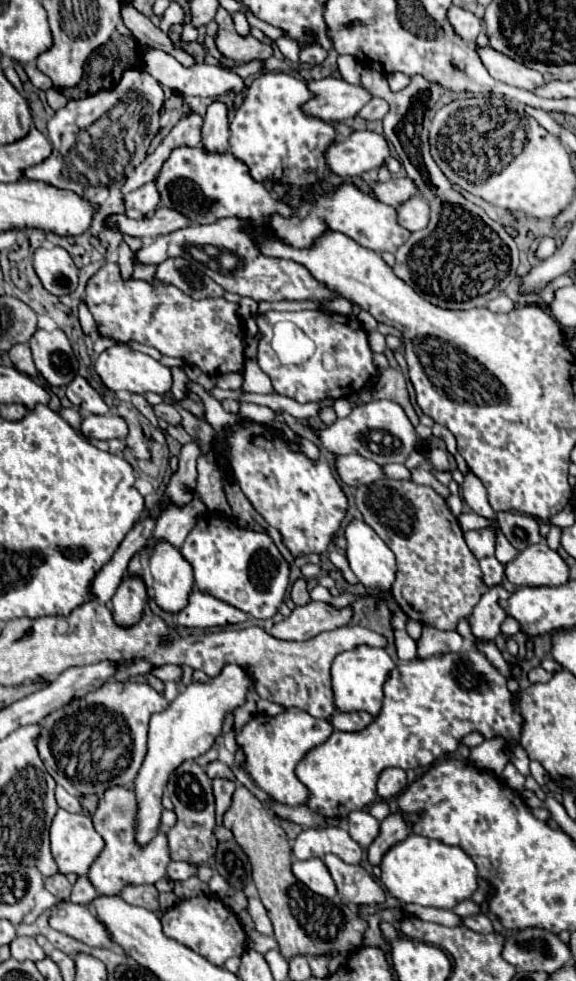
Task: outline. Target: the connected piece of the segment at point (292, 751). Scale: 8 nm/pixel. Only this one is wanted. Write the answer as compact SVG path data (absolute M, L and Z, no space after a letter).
M288 708L278 716L266 716L266 714L254 716L236 736L236 742L238 746L242 746L246 754L244 766L250 772L250 776L256 780L256 784L264 792L268 792L276 802L288 804L288 806L300 806L308 802L310 792L298 780L296 766L312 748L320 746L332 732L334 732L334 726L330 724L330 720L312 718L304 710Z

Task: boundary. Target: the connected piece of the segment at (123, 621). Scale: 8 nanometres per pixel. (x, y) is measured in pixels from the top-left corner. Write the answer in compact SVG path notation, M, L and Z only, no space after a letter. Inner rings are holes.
M126 576L112 598L116 622L120 622L120 626L136 624L144 612L146 600L146 586L140 576Z

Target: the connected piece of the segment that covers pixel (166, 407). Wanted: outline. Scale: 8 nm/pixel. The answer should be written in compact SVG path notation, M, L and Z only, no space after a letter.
M162 402L162 404L156 404L154 406L154 414L158 416L158 418L164 418L168 424L180 424L180 412L176 410L176 406L172 406L172 404L166 404L166 402Z

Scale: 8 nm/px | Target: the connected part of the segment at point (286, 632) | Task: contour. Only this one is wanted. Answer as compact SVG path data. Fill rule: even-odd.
M308 602L292 610L288 618L274 624L270 634L280 640L308 640L320 632L346 626L354 616L352 604L338 608L326 602Z

